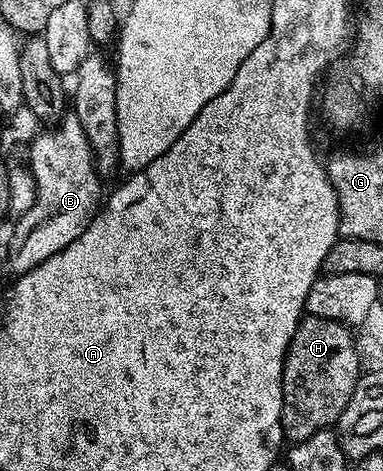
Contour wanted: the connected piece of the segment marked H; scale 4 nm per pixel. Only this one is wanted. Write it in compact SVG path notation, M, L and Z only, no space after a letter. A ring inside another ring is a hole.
M305 314L294 329L294 337L284 358L280 424L285 440L289 444L301 443L306 437L314 437L314 433L336 425L361 374L353 328L326 317Z

